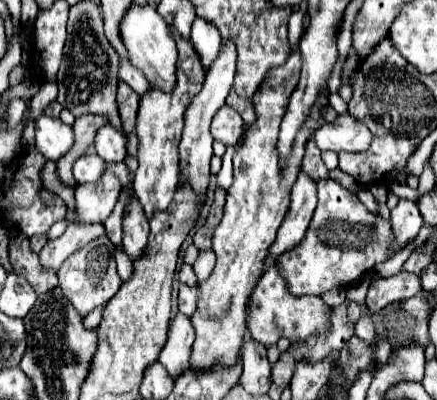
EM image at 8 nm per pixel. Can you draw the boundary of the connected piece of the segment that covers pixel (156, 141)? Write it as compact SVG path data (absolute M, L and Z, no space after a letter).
M172 27L172 37L176 39L178 61L176 73L176 85L170 93L160 91L158 87L150 87L148 93L140 97L140 111L138 111L138 123L136 123L136 135L138 135L138 169L134 175L134 195L144 205L146 217L150 219L154 211L166 209L176 193L178 187L178 143L182 135L184 125L184 113L186 105L190 105L190 99L202 89L204 85L204 65L194 49L194 45L188 39L178 37L176 29Z

